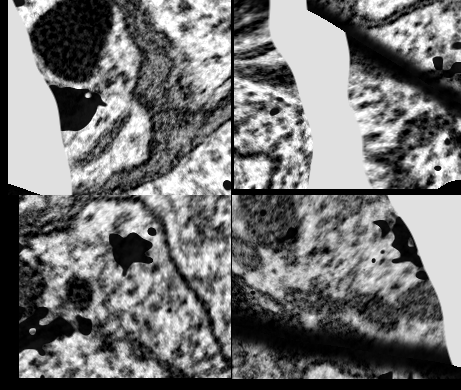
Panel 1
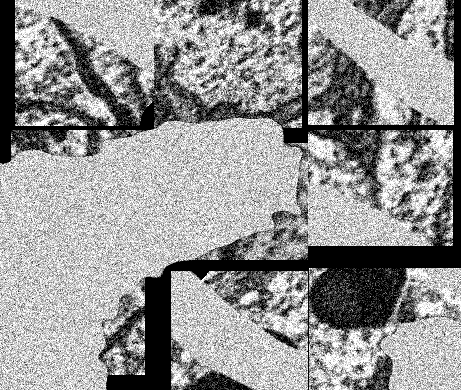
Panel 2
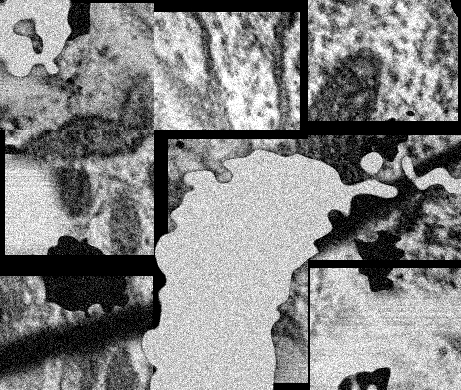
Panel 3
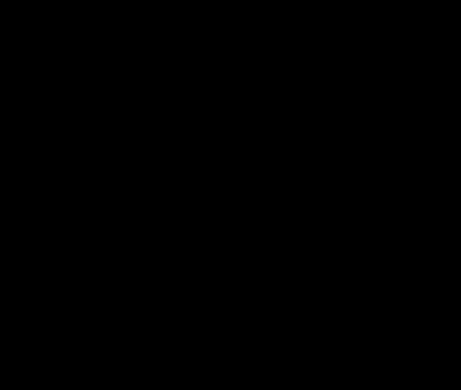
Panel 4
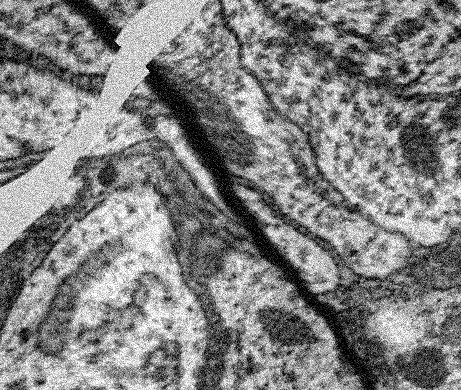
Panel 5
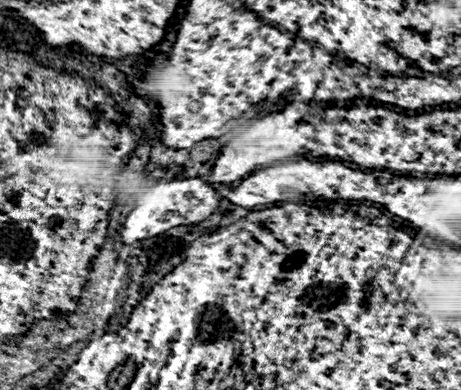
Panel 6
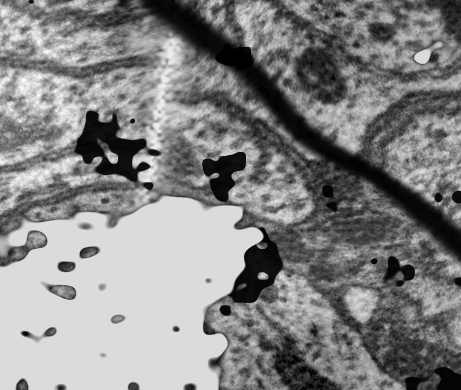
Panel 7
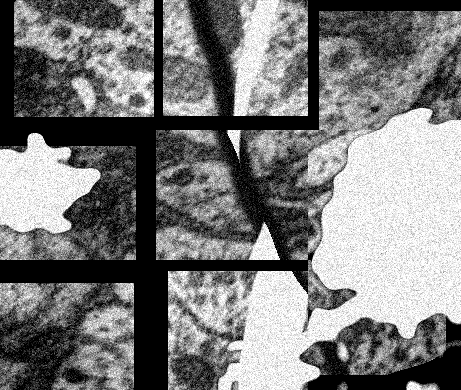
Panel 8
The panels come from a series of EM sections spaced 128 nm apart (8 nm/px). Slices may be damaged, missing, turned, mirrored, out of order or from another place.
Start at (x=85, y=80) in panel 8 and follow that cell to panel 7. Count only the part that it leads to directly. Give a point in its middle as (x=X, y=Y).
(x=359, y=302)

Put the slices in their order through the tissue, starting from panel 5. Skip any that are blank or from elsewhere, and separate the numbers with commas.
5, 3, 1, 8, 7, 2, 6

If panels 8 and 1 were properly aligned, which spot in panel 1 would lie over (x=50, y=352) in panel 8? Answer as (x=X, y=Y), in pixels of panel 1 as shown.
(x=64, y=266)

